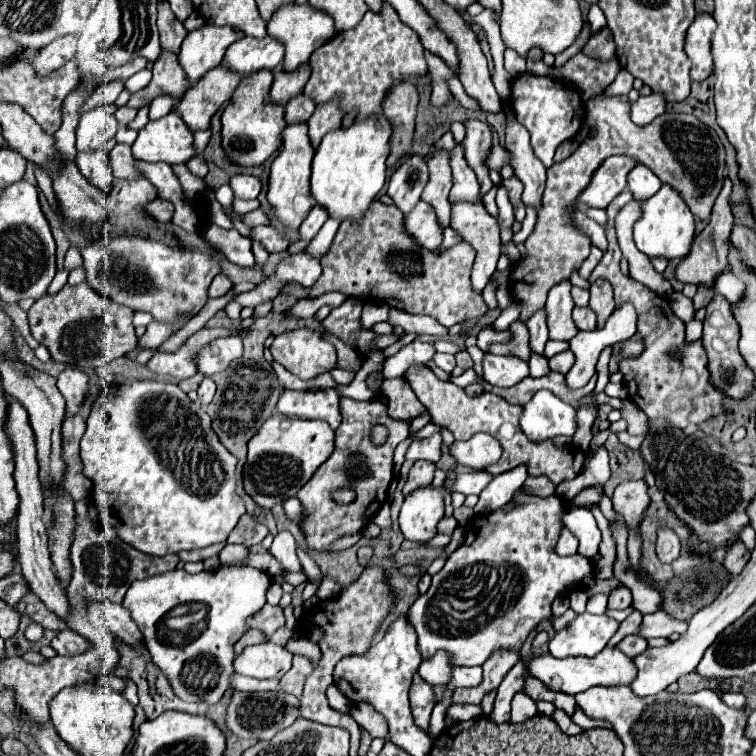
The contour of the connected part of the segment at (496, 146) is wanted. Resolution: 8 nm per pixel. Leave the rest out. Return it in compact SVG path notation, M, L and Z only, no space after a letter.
M495 136L495 142L493 142L493 150L491 150L489 158L487 158L487 164L489 164L493 170L501 170L505 164L511 164L511 154L507 152L505 146L499 144L497 136Z

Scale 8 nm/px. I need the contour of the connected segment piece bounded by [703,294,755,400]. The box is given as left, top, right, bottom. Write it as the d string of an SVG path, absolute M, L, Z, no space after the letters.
M715 294L713 300L707 304L707 316L703 322L703 346L709 356L709 370L711 370L713 384L733 400L741 400L747 392L751 392L755 388L753 370L747 366L747 362L739 354L737 340L739 340L739 326L733 318L731 304L727 300L723 300L723 296Z

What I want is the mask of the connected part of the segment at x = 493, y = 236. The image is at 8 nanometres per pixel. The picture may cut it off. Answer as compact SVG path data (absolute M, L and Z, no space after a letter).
M455 204L451 212L451 226L475 248L476 258L472 267L473 289L481 293L497 268L501 254L497 220L483 210L481 204Z

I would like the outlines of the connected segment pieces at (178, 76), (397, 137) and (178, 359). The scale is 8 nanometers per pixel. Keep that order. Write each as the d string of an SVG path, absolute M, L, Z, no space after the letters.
M161 50L159 60L155 60L155 64L153 64L153 80L149 82L147 88L135 92L131 96L131 100L127 102L127 106L141 108L147 100L153 100L155 96L159 96L163 92L169 92L169 94L181 98L189 86L191 84L177 62L177 54Z
M399 84L385 98L383 114L393 126L391 154L387 158L387 166L393 166L405 154L411 154L417 104L419 104L419 90L413 84Z
M203 328L193 334L177 352L169 354L169 352L155 352L153 358L147 362L147 368L159 376L165 378L191 378L197 372L195 366L195 358L199 356L201 348L205 344L209 344L209 340L223 336L232 335L233 332L225 328Z

